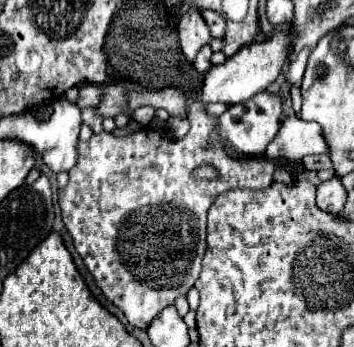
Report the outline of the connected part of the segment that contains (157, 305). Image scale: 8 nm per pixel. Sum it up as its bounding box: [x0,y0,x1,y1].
[60,101,274,329]

